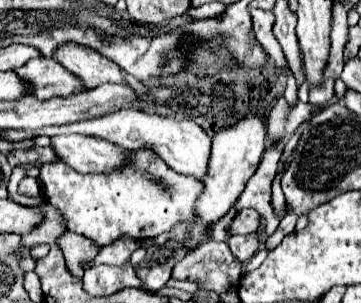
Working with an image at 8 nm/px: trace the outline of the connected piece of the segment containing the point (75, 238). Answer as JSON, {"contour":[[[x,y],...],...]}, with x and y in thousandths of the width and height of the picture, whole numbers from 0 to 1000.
{"contour":[[[186,762],[163,789],[163,815],[180,835],[191,894],[213,914],[230,914],[230,875],[247,868],[274,828],[274,812],[266,802],[230,776],[208,776],[197,762]]]}

